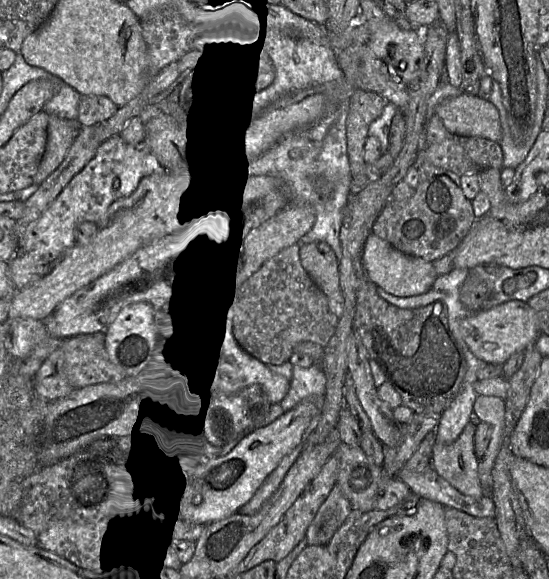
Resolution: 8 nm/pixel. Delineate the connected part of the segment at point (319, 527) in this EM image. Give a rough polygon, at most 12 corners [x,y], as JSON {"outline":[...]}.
{"outline":[[335,484],[306,531],[327,545],[352,510]]}

